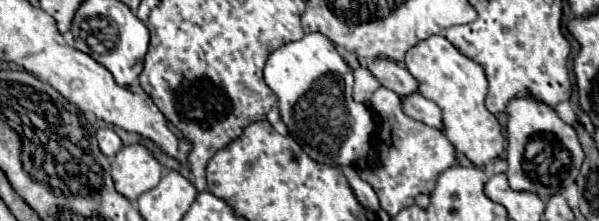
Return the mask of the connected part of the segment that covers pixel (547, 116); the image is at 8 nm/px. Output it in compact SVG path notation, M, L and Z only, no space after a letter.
M525 95L525 97L515 97L515 99L509 99L507 107L505 107L505 113L507 113L507 161L509 161L509 169L507 169L507 179L509 179L509 187L515 189L515 191L535 191L543 197L543 185L541 187L535 187L535 183L527 177L527 173L523 171L523 151L525 151L525 145L541 131L545 129L563 129L559 131L559 137L575 137L571 125L567 125L557 113L553 107L547 107L545 103L539 103L537 99L533 99L531 95Z

